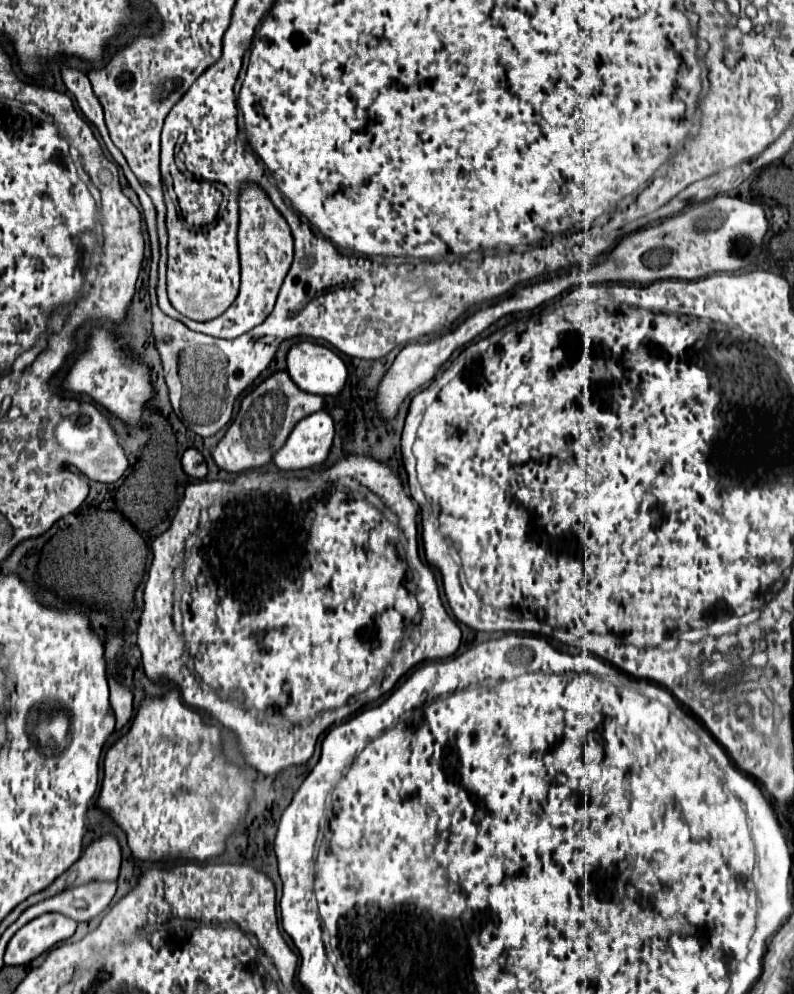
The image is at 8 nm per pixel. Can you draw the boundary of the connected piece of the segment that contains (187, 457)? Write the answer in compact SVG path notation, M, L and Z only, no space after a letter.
M188 449L182 457L182 467L184 471L190 475L190 477L196 477L196 479L204 479L208 469L206 469L206 461L202 457L202 453L198 449Z

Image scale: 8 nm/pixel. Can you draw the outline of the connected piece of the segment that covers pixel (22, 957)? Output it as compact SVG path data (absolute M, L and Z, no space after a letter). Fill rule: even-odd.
M54 913L40 915L38 919L24 925L8 943L4 963L6 965L26 965L34 961L38 955L50 951L56 943L72 937L76 931L76 923L68 921L68 917L60 917Z

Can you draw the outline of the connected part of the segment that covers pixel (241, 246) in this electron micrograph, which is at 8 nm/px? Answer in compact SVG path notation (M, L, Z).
M244 185L239 195L239 226L238 226L238 251L240 259L240 289L236 301L216 319L212 321L192 321L184 315L180 315L168 301L166 295L166 267L164 267L164 257L162 257L162 273L158 279L158 305L160 309L182 321L186 327L190 327L192 331L210 335L210 337L220 337L220 339L236 339L244 333L248 333L250 329L254 329L256 325L260 325L274 309L280 285L290 269L292 263L292 255L294 255L294 241L288 229L288 223L280 217L278 209L274 209L274 205L268 201L268 195L258 187L258 185Z

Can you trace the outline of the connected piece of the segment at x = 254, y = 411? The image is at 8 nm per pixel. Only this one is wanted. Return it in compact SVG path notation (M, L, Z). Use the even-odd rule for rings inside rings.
M286 371L274 373L242 399L242 407L236 419L228 427L224 439L214 449L212 457L216 465L228 473L242 473L248 469L264 467L272 461L272 455L286 443L294 425L320 409L322 397L300 391Z

